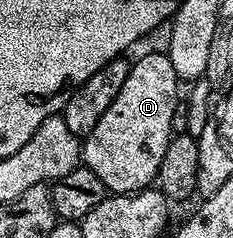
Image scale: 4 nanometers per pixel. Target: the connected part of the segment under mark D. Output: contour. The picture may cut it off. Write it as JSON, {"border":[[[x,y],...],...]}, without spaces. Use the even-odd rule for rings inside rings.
{"border":[[[142,54],[138,63],[134,62],[127,73],[127,81],[123,81],[123,89],[119,89],[119,93],[111,101],[111,105],[107,105],[107,113],[103,113],[99,117],[99,125],[95,125],[95,129],[91,129],[89,135],[83,139],[83,163],[84,166],[91,169],[91,173],[95,173],[95,177],[99,177],[99,181],[103,181],[106,192],[116,193],[118,195],[131,195],[139,191],[144,191],[156,180],[159,173],[159,161],[163,161],[163,153],[167,153],[167,145],[171,136],[174,134],[173,114],[178,114],[179,103],[177,107],[177,86],[179,80],[175,73],[175,65],[171,65],[168,55],[151,55]]]}

